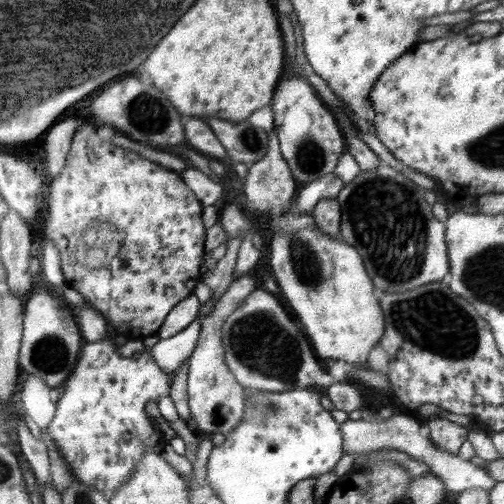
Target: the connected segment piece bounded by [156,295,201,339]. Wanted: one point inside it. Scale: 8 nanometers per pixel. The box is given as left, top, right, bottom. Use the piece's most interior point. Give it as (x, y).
(183, 314)

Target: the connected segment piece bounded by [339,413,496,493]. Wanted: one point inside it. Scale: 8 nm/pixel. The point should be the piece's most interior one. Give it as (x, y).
(401, 432)

